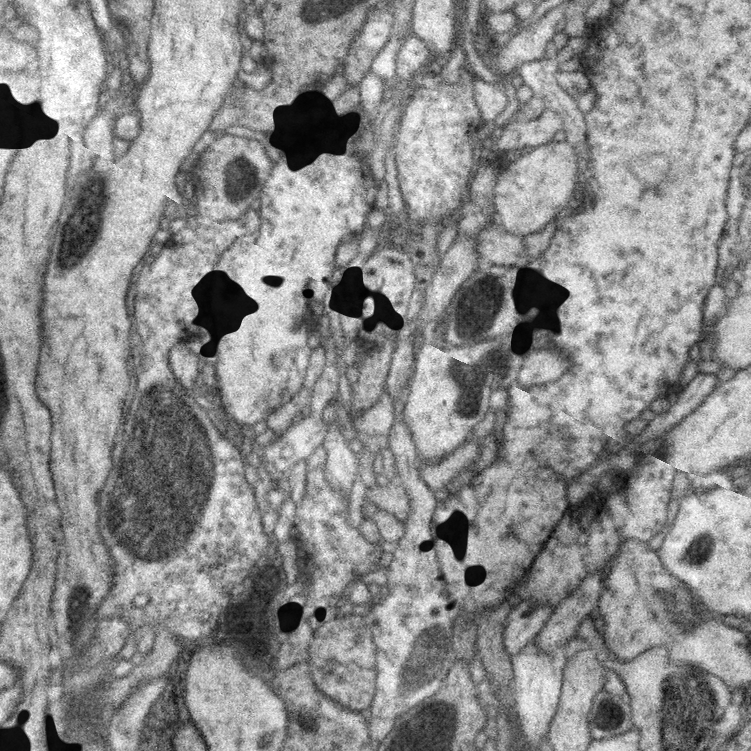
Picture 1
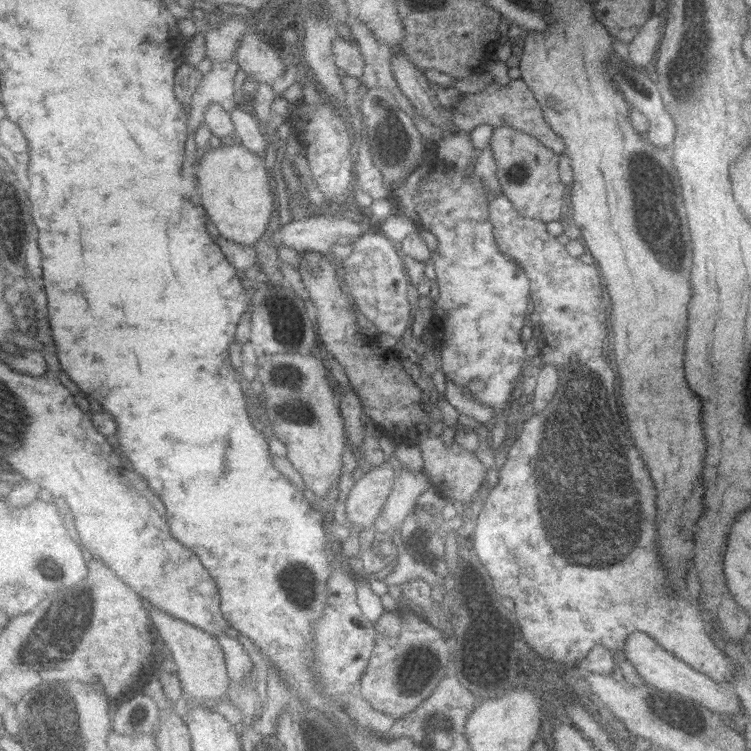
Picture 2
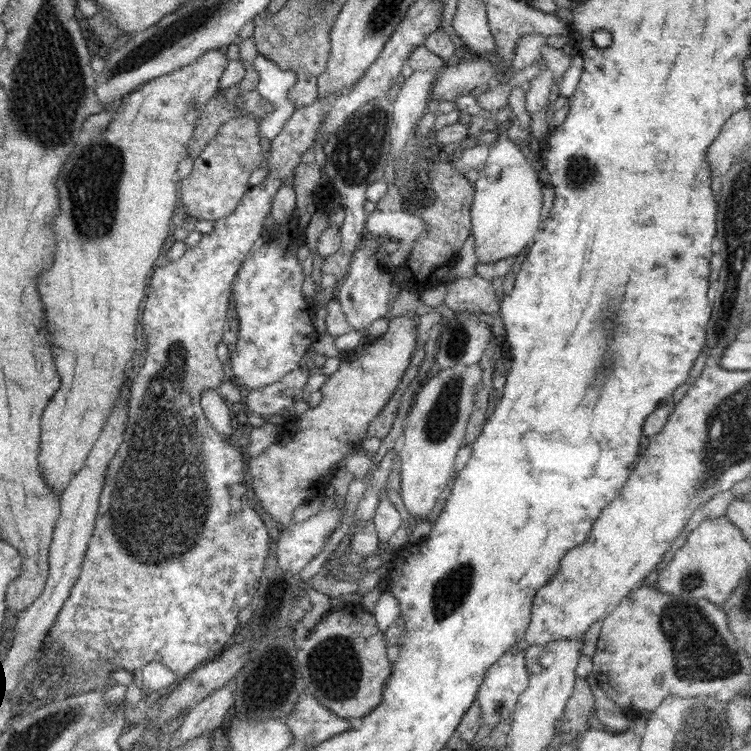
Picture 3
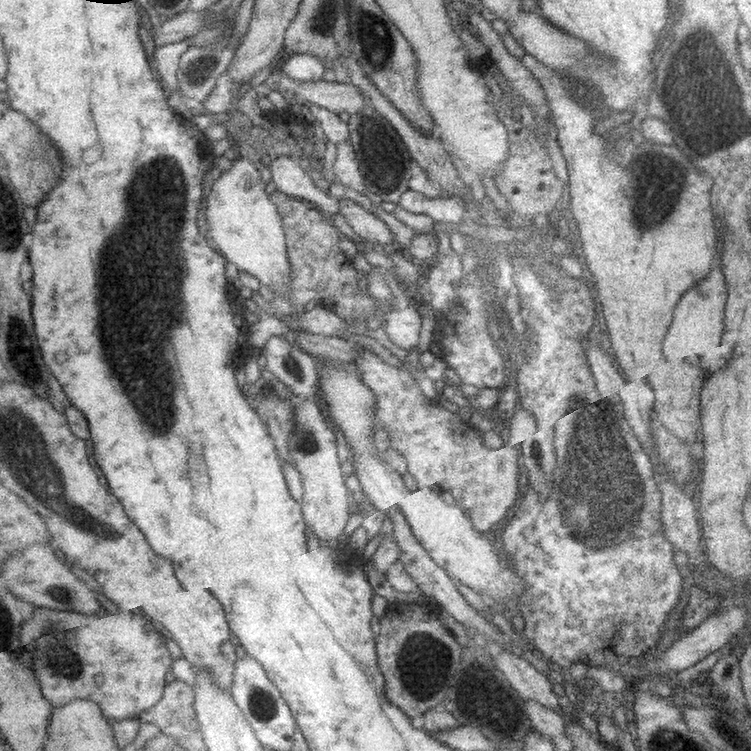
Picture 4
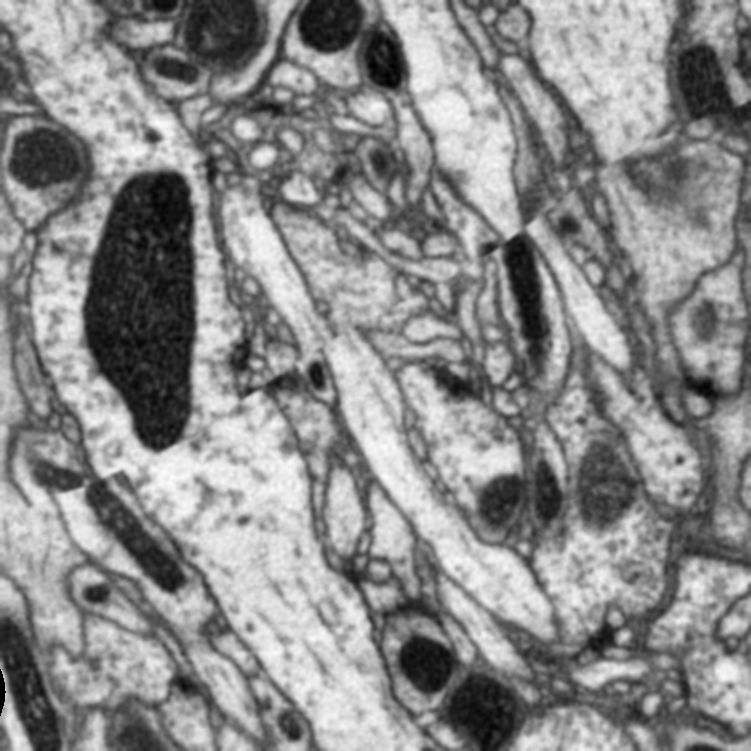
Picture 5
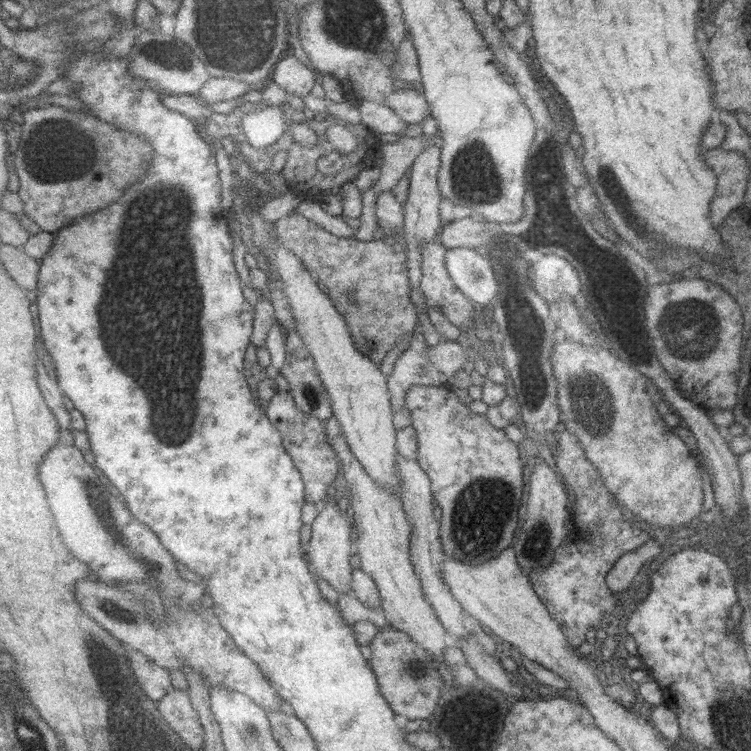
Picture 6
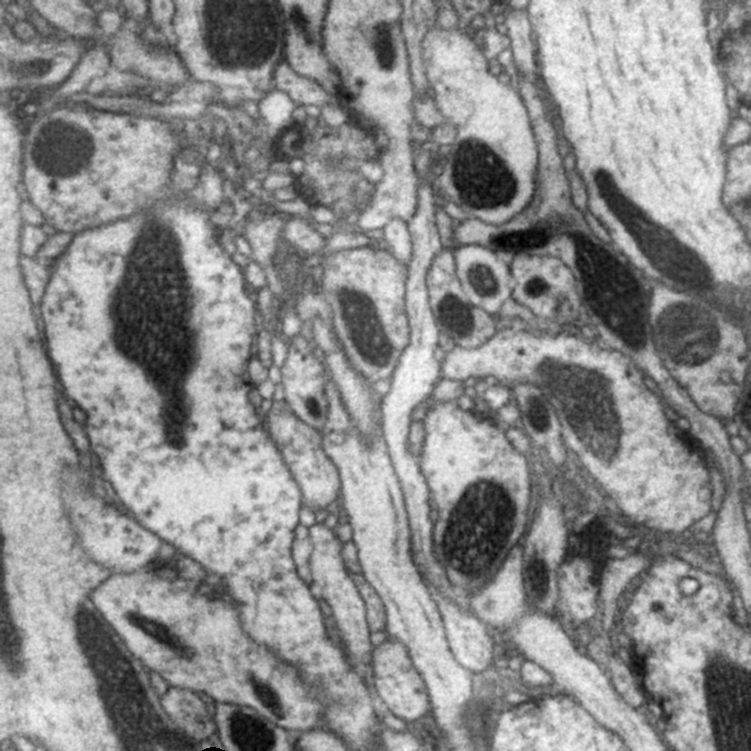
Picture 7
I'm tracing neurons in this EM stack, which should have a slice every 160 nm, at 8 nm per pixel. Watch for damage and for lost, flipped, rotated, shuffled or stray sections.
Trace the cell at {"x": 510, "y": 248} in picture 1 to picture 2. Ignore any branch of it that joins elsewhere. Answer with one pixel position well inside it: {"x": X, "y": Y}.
{"x": 314, "y": 234}

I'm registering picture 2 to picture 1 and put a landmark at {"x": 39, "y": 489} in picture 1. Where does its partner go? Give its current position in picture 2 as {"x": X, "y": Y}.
{"x": 703, "y": 493}

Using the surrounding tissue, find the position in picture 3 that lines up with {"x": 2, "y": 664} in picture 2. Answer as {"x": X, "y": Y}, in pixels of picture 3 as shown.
{"x": 748, "y": 664}

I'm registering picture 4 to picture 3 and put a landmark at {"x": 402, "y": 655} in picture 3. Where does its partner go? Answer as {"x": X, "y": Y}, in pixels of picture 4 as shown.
{"x": 356, "y": 652}

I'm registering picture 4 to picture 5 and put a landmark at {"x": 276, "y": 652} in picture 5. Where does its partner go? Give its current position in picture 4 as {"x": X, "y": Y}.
{"x": 274, "y": 655}

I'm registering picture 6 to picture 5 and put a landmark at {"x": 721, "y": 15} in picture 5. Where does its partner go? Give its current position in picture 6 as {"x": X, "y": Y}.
{"x": 731, "y": 9}

